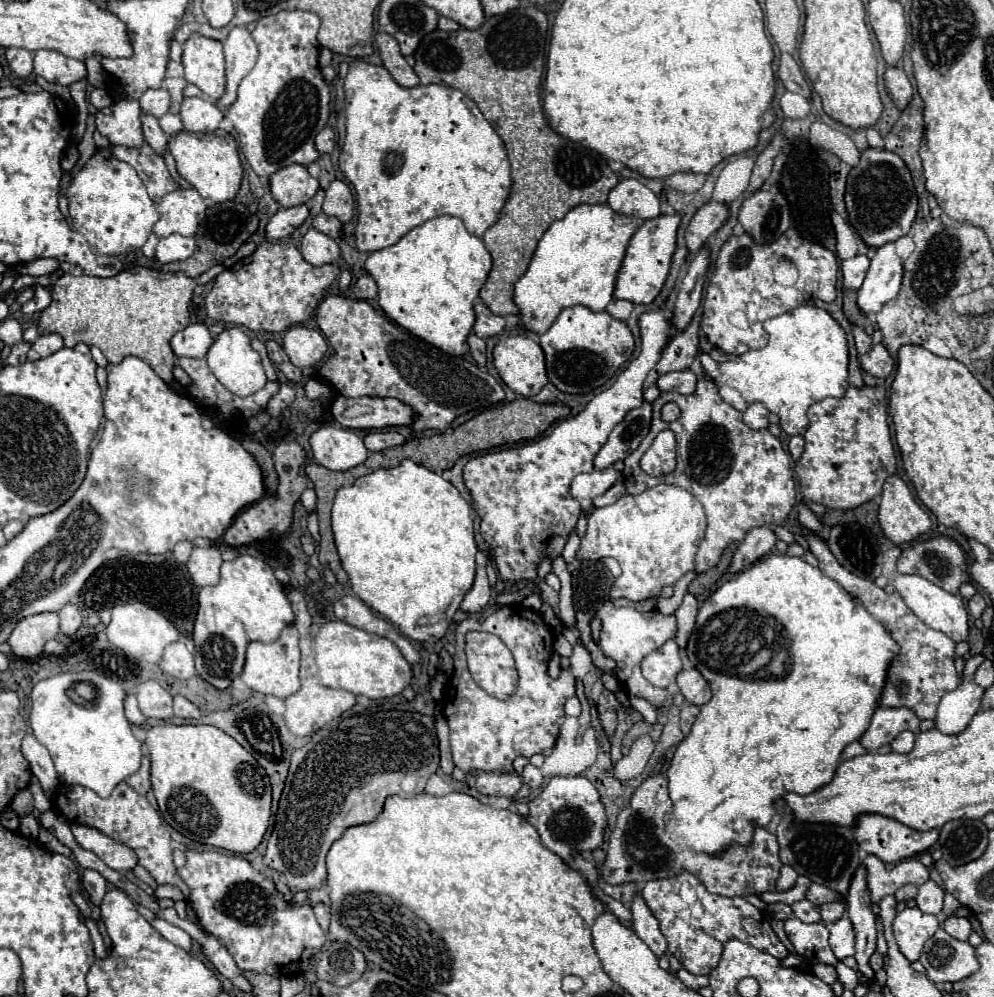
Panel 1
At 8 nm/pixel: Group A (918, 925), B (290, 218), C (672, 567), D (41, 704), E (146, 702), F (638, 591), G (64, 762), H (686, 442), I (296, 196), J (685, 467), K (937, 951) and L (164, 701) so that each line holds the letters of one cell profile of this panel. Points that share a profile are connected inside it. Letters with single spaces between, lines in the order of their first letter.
A
B
C F
D G
E L
H J
I
K

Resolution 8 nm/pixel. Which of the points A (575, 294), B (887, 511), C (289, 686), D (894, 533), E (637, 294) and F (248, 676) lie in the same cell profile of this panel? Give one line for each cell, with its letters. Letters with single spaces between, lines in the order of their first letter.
A
B D
C F
E

